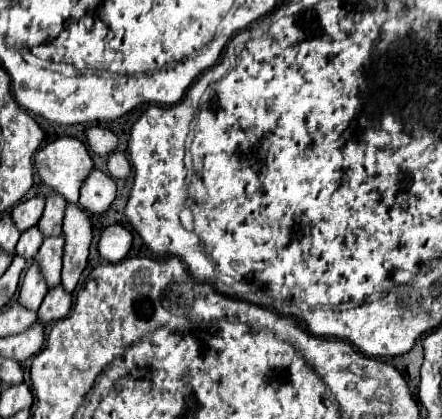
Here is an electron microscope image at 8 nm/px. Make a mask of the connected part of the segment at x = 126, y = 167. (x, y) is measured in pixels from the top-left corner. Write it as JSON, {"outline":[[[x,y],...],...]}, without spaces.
{"outline":[[[112,151],[106,157],[106,163],[108,163],[108,171],[114,179],[126,179],[130,175],[130,163],[122,151]]]}

